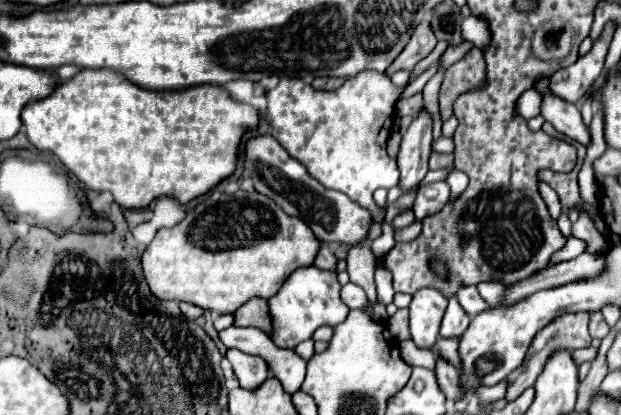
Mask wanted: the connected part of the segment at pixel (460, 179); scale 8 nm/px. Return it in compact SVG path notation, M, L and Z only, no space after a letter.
M452 169L452 173L448 175L446 183L452 187L452 193L450 193L450 201L452 201L452 199L458 199L460 193L466 189L466 185L468 185L468 177L466 177L464 173Z

